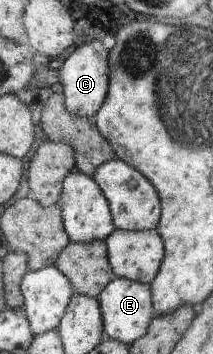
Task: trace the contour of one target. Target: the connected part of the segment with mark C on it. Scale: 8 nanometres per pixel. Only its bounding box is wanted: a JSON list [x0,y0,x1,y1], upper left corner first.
[59,40,110,120]

